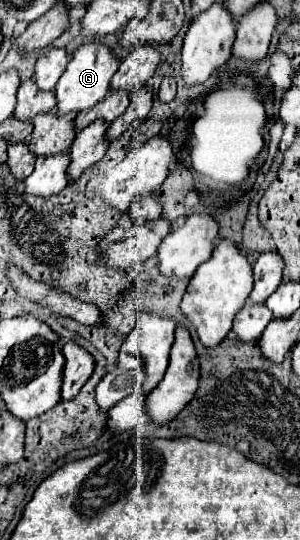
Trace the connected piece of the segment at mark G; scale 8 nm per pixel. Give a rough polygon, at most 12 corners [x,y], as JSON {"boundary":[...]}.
{"boundary":[[99,40],[73,50],[55,86],[57,114],[109,90],[117,56]]}

